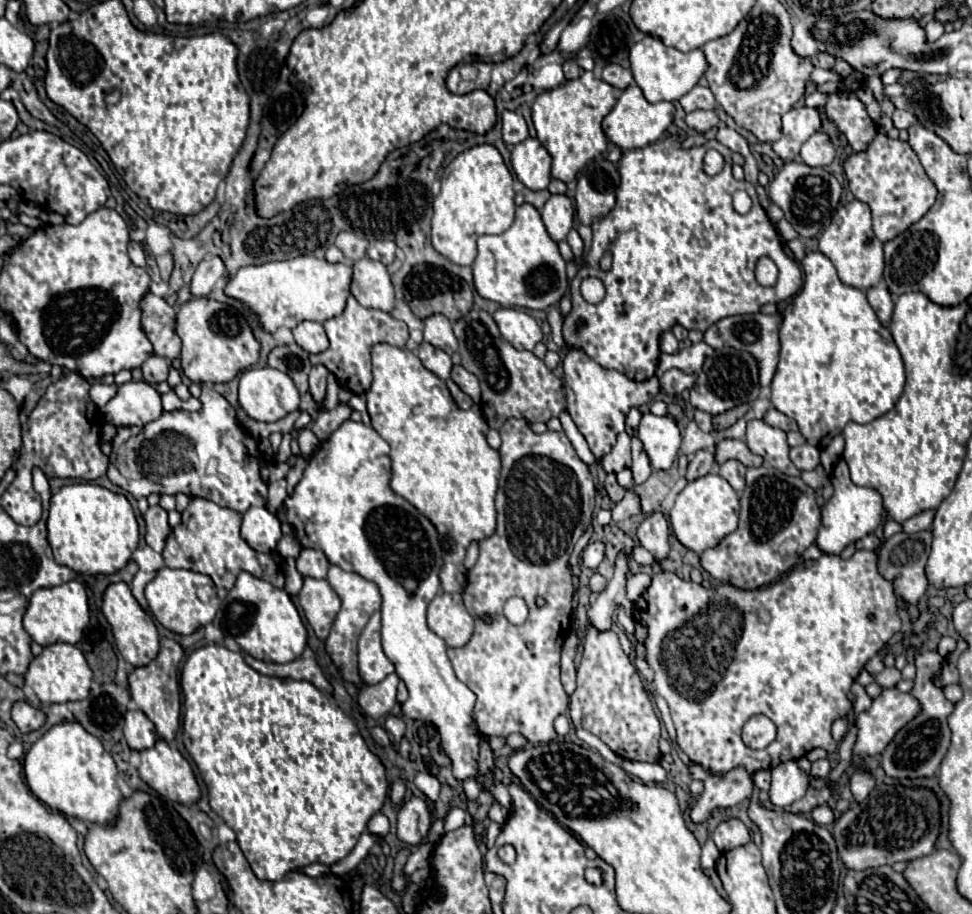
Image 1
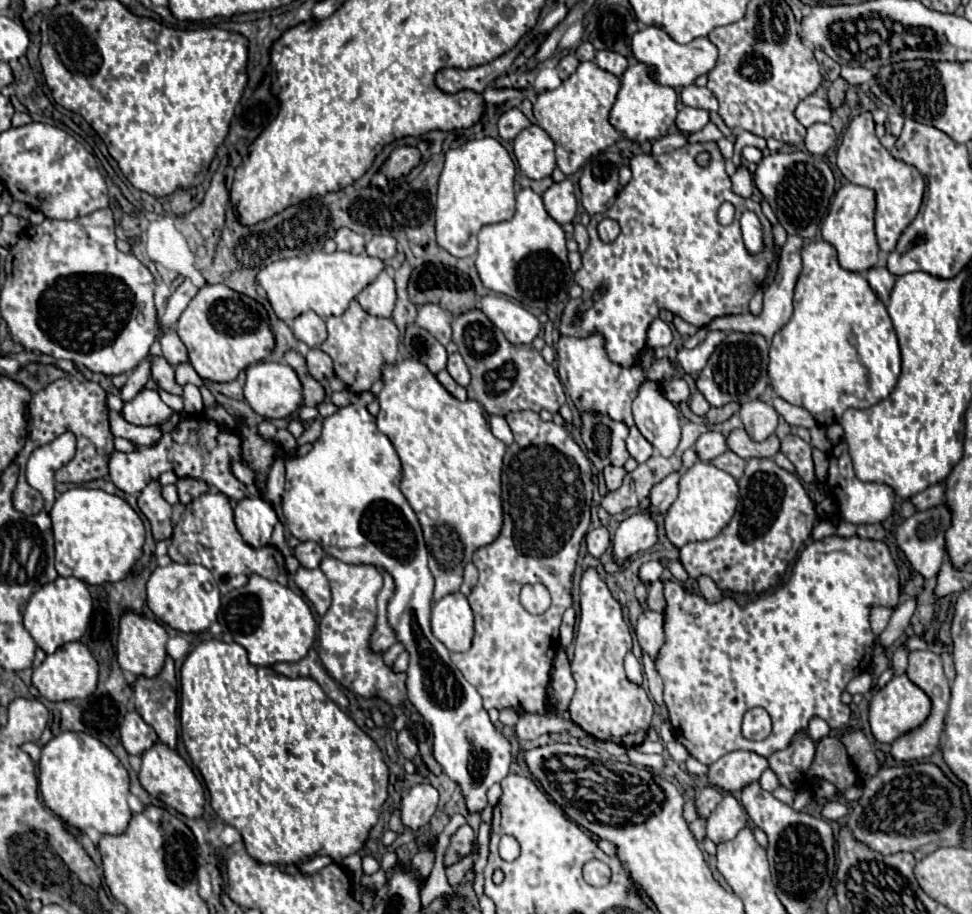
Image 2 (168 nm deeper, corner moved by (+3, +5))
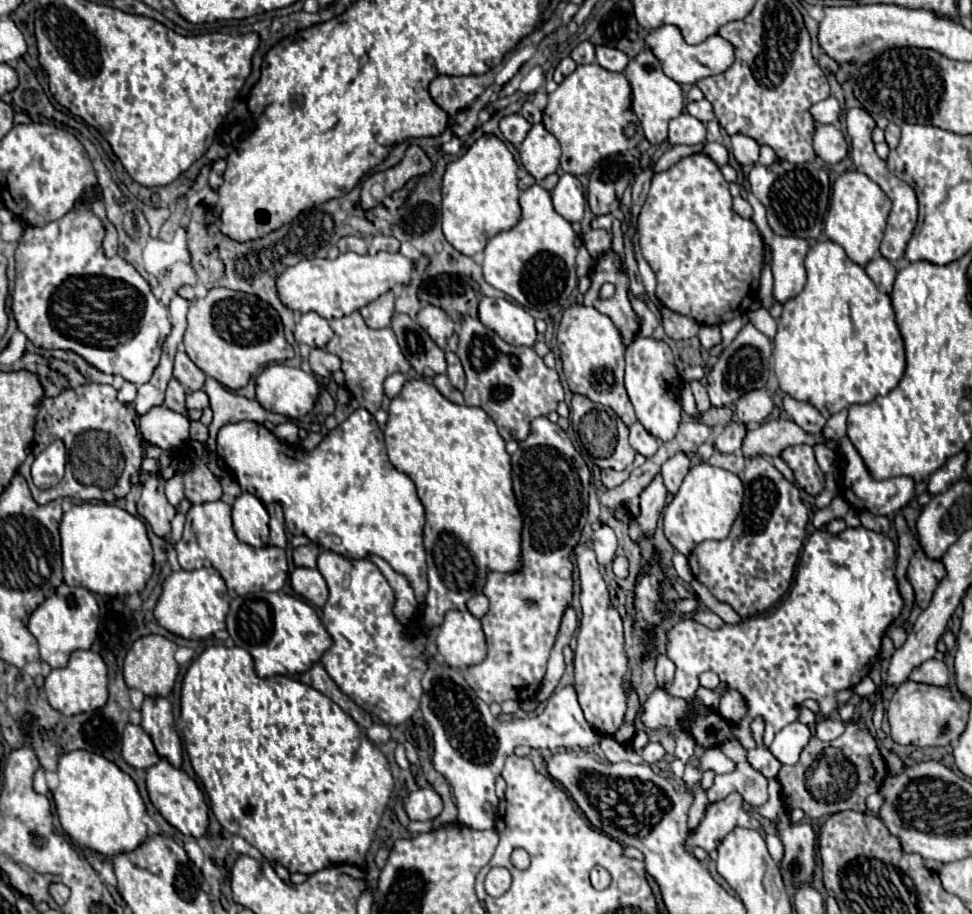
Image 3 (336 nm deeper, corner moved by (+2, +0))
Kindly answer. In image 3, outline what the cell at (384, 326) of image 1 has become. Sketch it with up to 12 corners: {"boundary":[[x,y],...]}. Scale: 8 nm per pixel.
{"boundary":[[359,311],[331,319],[327,351],[371,415],[383,381],[409,373],[393,329],[369,329]]}

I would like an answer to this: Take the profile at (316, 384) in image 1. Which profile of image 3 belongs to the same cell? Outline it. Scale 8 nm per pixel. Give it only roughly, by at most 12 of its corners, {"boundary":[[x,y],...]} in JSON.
{"boundary":[[313,349],[309,365],[315,375],[331,377],[341,359],[329,351]]}

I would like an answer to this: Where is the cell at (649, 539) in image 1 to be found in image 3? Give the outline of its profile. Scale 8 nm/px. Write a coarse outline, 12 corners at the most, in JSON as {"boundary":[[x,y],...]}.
{"boundary":[[687,453],[665,461],[663,473],[669,493],[677,493],[689,467]]}

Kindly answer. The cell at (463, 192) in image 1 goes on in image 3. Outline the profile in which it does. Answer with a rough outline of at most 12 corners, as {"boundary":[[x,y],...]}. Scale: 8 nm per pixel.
{"boundary":[[483,135],[443,175],[463,255],[521,219],[517,163]]}

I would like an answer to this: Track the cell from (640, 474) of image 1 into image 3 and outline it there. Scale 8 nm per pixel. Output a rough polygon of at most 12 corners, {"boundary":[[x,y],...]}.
{"boundary":[[639,421],[631,425],[629,443],[653,457],[659,441]]}

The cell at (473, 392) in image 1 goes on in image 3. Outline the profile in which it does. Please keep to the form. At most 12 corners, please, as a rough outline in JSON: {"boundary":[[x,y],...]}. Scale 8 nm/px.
{"boundary":[[445,351],[447,377],[459,391],[465,389],[465,373],[455,353]]}

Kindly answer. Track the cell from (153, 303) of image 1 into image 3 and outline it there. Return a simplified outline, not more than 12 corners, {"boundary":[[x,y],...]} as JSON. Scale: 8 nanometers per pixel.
{"boundary":[[175,355],[175,379],[189,391],[203,389],[207,375],[187,357]]}

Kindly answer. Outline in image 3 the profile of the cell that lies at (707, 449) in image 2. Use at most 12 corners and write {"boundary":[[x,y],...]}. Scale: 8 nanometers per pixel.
{"boundary":[[731,421],[715,439],[721,453],[735,453],[741,449],[747,427]]}

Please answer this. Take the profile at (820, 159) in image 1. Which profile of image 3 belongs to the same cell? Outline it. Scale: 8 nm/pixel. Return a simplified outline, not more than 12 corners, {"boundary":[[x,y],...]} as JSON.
{"boundary":[[817,125],[813,149],[827,165],[847,157],[835,125]]}

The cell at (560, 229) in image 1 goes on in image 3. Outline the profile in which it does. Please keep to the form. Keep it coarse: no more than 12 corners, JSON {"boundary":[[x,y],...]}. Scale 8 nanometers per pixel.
{"boundary":[[563,173],[551,195],[571,223],[583,219],[585,195],[575,175]]}

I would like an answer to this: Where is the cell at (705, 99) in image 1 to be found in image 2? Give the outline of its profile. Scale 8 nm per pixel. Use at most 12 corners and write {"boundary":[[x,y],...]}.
{"boundary":[[696,84],[682,88],[684,106],[718,110],[718,100],[708,88]]}

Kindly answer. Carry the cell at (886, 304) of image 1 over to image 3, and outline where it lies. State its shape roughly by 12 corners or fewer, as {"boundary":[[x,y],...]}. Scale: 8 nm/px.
{"boundary":[[875,257],[865,271],[883,293],[891,293],[897,269]]}

